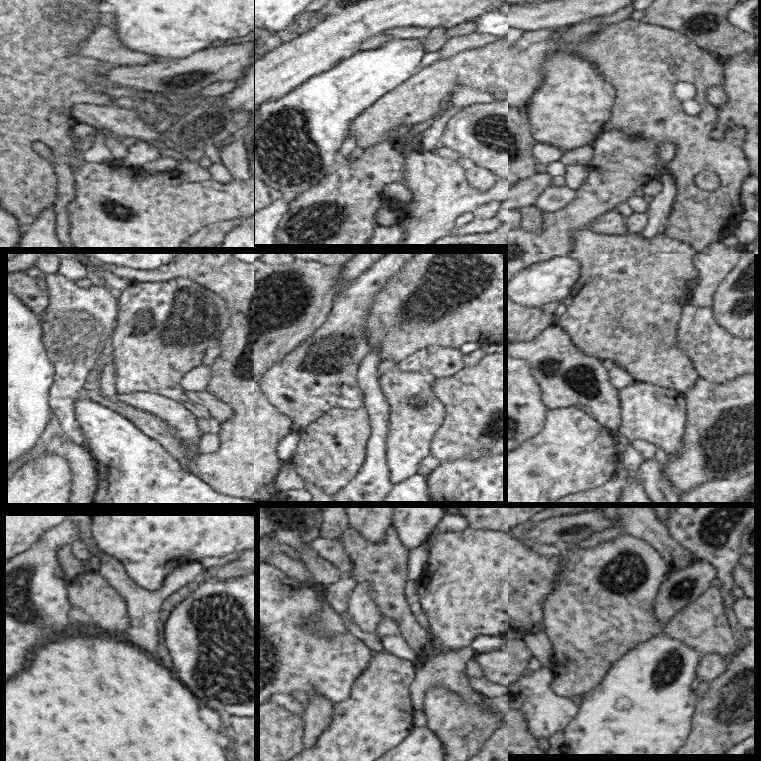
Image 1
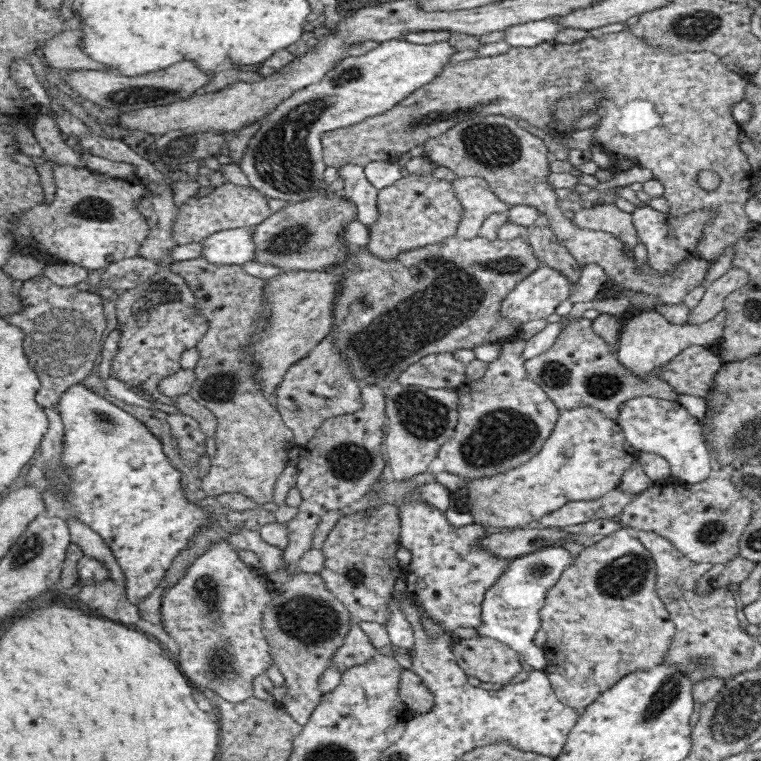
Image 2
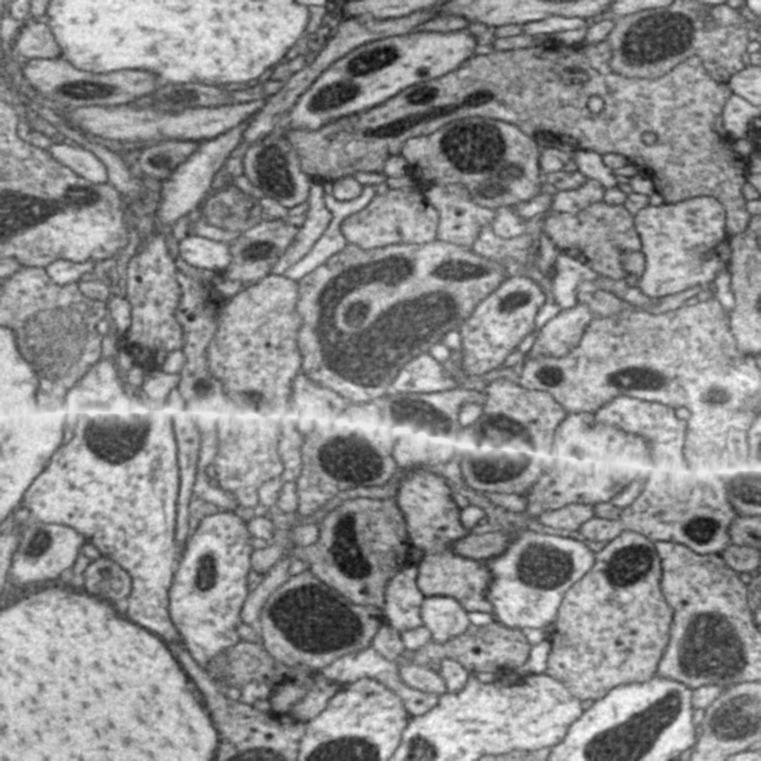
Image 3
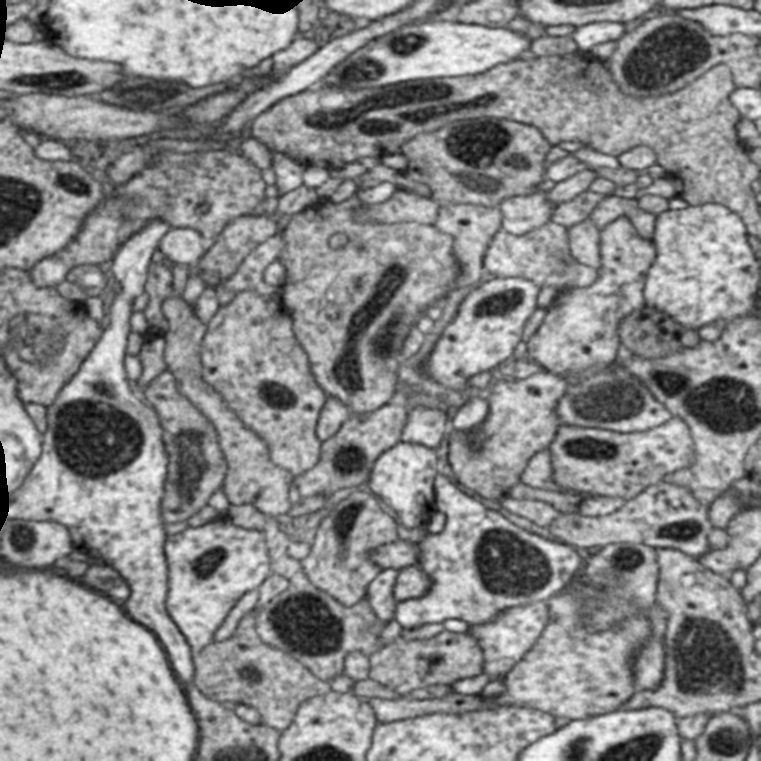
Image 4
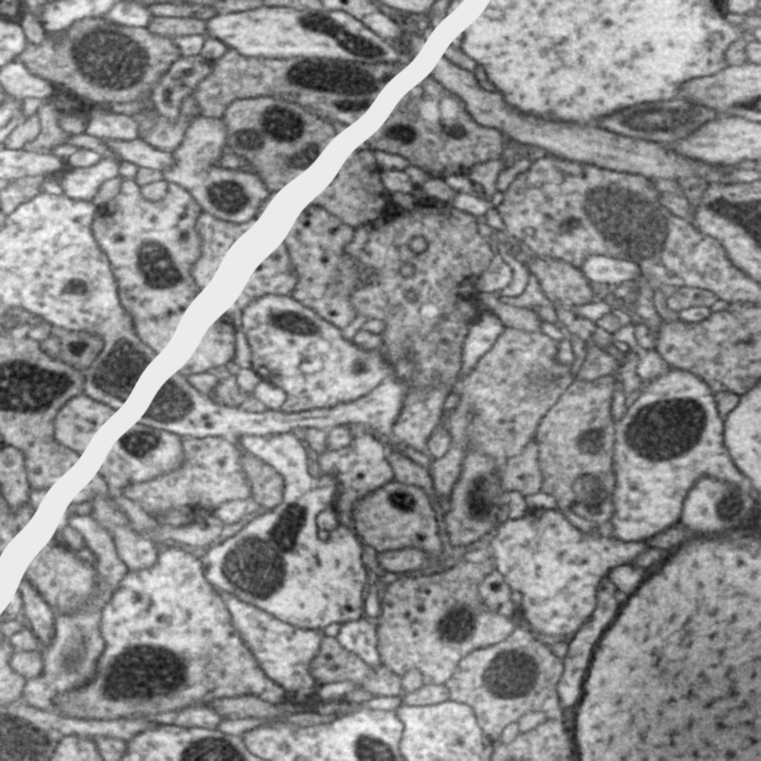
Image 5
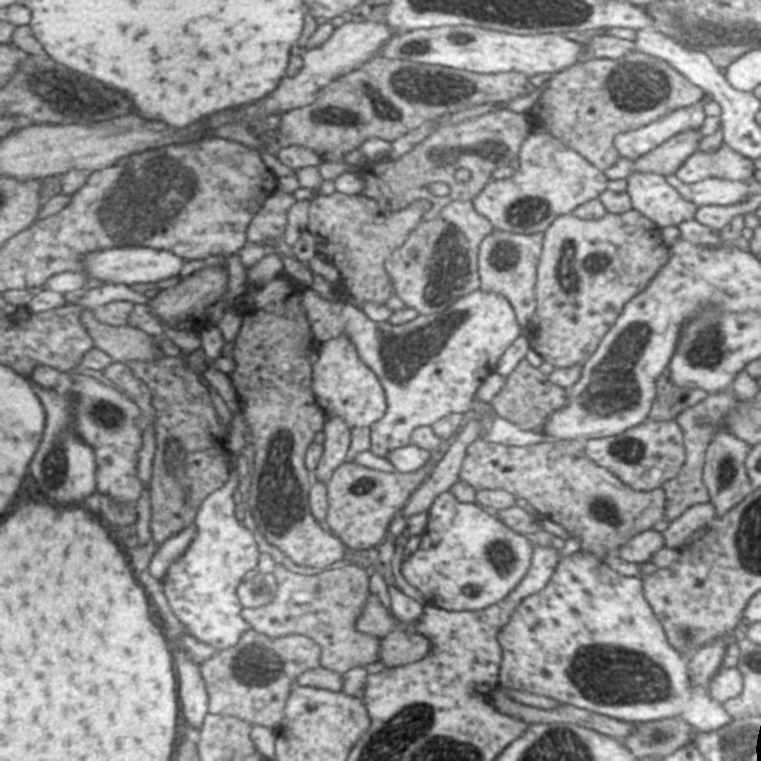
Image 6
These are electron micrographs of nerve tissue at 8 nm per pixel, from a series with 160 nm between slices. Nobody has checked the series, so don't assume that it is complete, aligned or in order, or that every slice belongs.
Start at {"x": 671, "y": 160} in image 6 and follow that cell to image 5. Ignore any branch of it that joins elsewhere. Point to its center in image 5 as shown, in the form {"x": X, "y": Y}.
{"x": 137, "y": 152}

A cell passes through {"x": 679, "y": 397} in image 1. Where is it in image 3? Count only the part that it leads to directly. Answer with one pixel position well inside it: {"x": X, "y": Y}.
{"x": 666, "y": 436}

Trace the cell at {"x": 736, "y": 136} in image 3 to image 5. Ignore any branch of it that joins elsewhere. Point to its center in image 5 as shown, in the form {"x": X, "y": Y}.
{"x": 16, "y": 79}

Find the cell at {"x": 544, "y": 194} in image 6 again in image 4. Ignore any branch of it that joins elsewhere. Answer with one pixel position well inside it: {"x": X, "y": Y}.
{"x": 522, "y": 215}

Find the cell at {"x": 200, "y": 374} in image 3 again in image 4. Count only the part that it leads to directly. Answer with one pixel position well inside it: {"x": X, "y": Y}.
{"x": 254, "y": 479}

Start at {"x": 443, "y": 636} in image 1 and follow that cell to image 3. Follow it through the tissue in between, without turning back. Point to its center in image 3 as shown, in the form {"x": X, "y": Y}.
{"x": 433, "y": 514}

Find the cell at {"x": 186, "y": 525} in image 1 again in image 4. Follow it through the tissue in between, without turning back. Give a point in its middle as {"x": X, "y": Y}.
{"x": 100, "y": 473}

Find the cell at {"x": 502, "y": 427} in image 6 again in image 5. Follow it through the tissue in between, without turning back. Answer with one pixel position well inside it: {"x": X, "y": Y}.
{"x": 284, "y": 566}

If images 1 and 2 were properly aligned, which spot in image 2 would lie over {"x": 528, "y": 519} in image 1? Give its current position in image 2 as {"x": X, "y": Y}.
{"x": 535, "y": 526}

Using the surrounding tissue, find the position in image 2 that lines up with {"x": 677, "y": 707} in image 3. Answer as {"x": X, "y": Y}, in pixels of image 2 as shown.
{"x": 664, "y": 715}

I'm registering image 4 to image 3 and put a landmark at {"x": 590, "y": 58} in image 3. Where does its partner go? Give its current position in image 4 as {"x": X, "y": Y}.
{"x": 612, "y": 63}

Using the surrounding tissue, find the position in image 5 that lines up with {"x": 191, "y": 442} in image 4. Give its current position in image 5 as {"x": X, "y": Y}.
{"x": 576, "y": 437}

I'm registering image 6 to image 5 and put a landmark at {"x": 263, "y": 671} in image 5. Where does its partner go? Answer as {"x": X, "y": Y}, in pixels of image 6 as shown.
{"x": 516, "y": 654}

